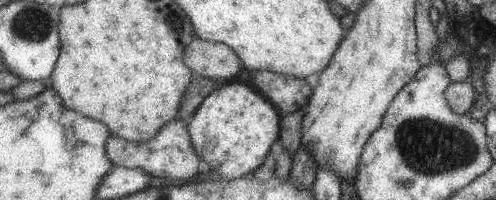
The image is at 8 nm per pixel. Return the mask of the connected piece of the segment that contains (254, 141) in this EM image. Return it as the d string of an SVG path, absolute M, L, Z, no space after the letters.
M240 82L224 83L218 90L213 90L194 114L187 128L195 151L204 168L209 172L215 170L222 179L253 175L256 169L263 166L272 142L281 131L280 116L274 106L258 91L254 92Z

